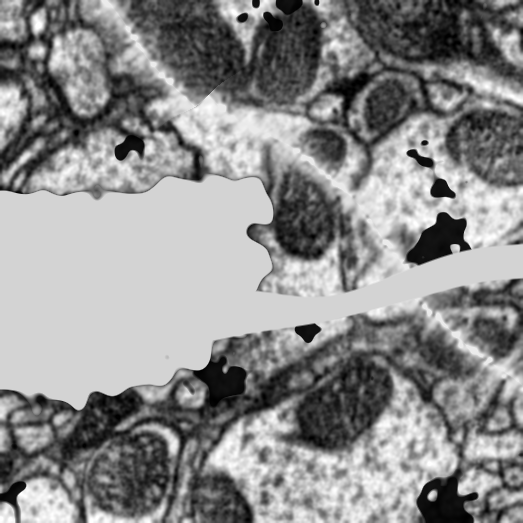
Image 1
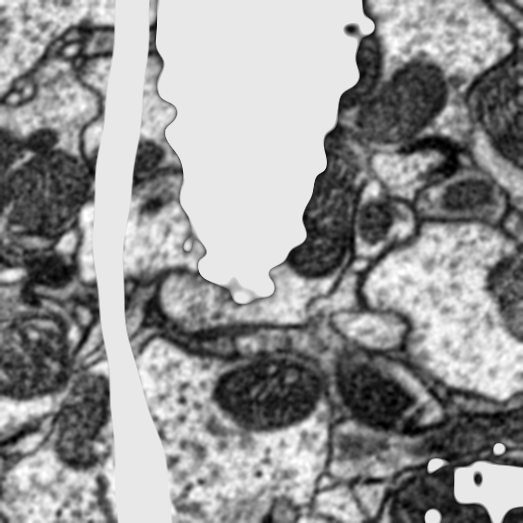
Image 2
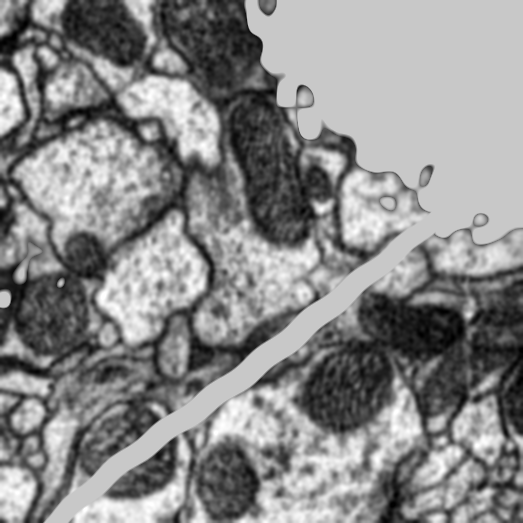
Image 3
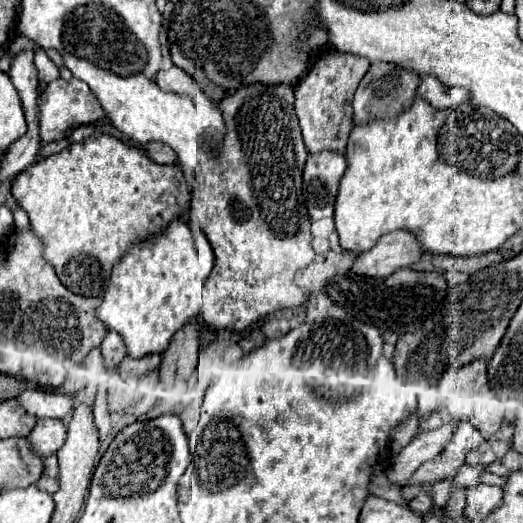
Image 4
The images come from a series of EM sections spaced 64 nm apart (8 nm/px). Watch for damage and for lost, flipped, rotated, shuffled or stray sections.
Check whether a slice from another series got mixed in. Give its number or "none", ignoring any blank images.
none

